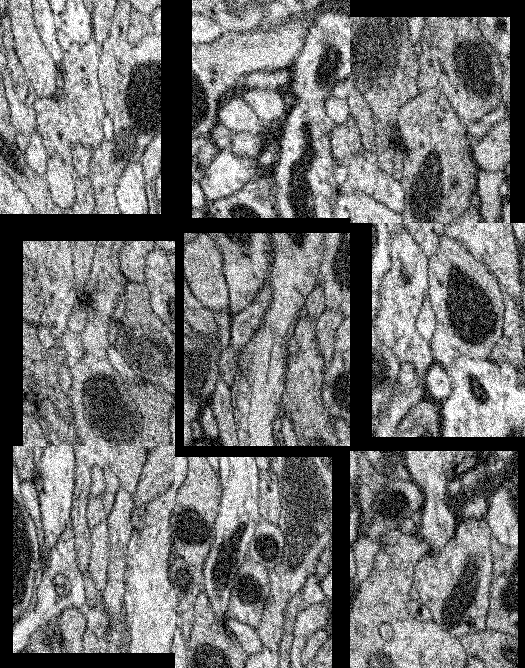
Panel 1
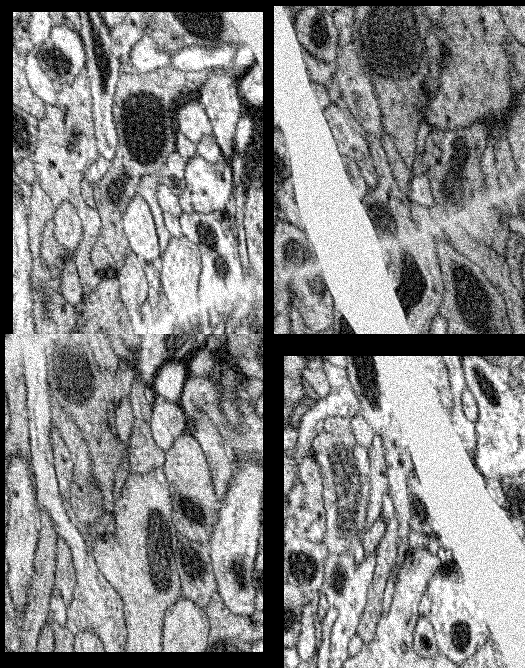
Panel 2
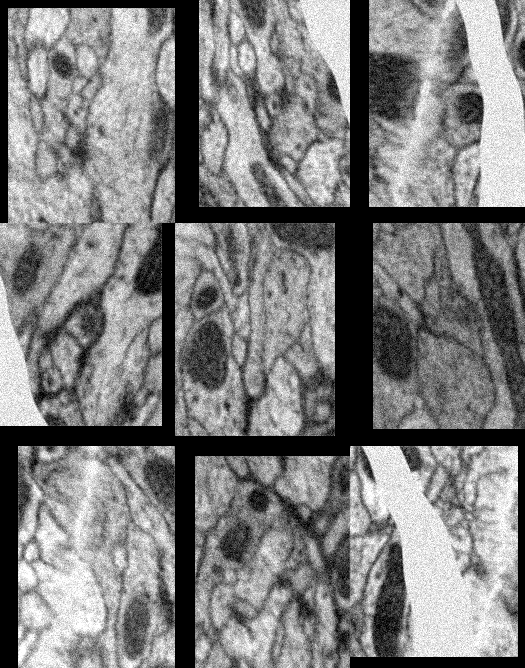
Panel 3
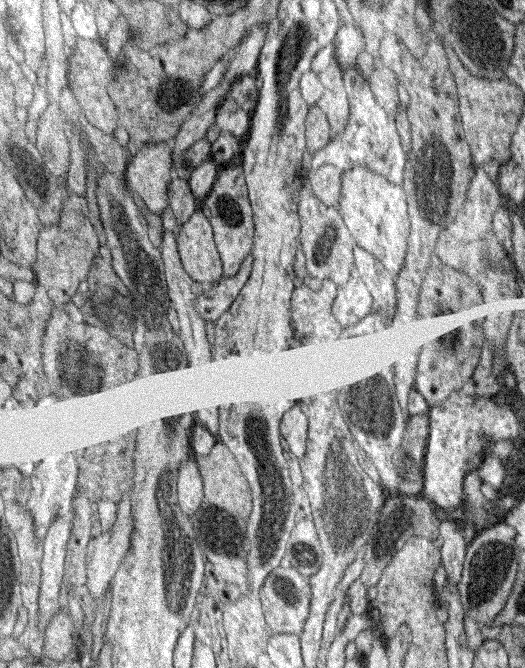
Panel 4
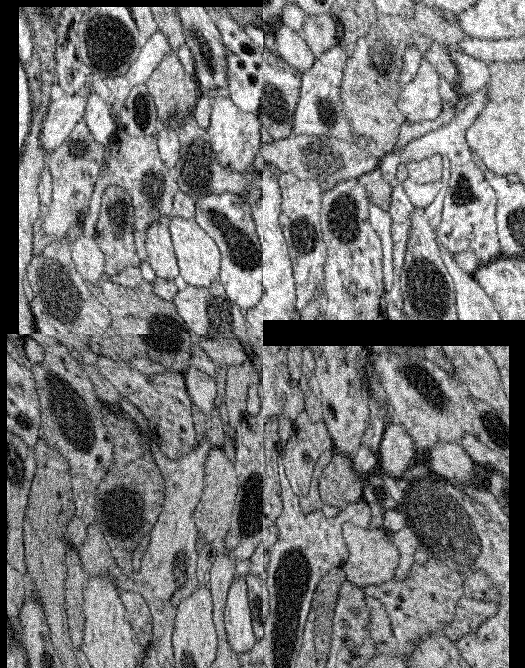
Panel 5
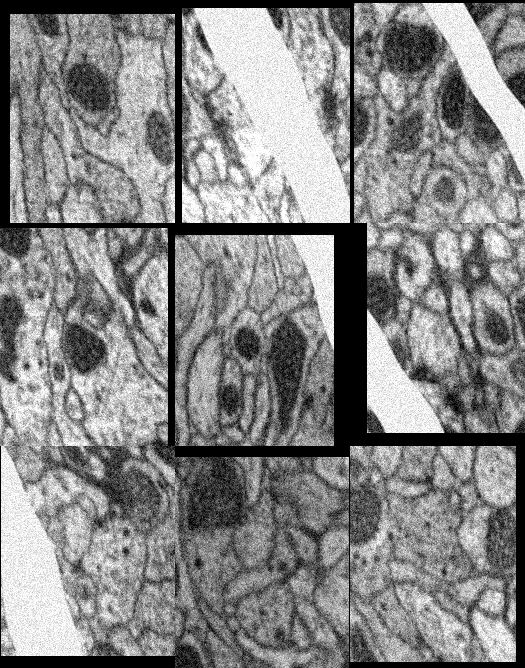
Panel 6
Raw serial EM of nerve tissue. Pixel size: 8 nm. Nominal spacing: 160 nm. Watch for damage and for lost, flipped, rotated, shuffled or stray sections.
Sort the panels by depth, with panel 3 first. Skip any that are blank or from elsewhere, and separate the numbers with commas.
3, 4, 1, 2, 6, 5

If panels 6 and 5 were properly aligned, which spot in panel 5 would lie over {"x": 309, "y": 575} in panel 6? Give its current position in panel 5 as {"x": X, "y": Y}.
{"x": 469, "y": 123}

